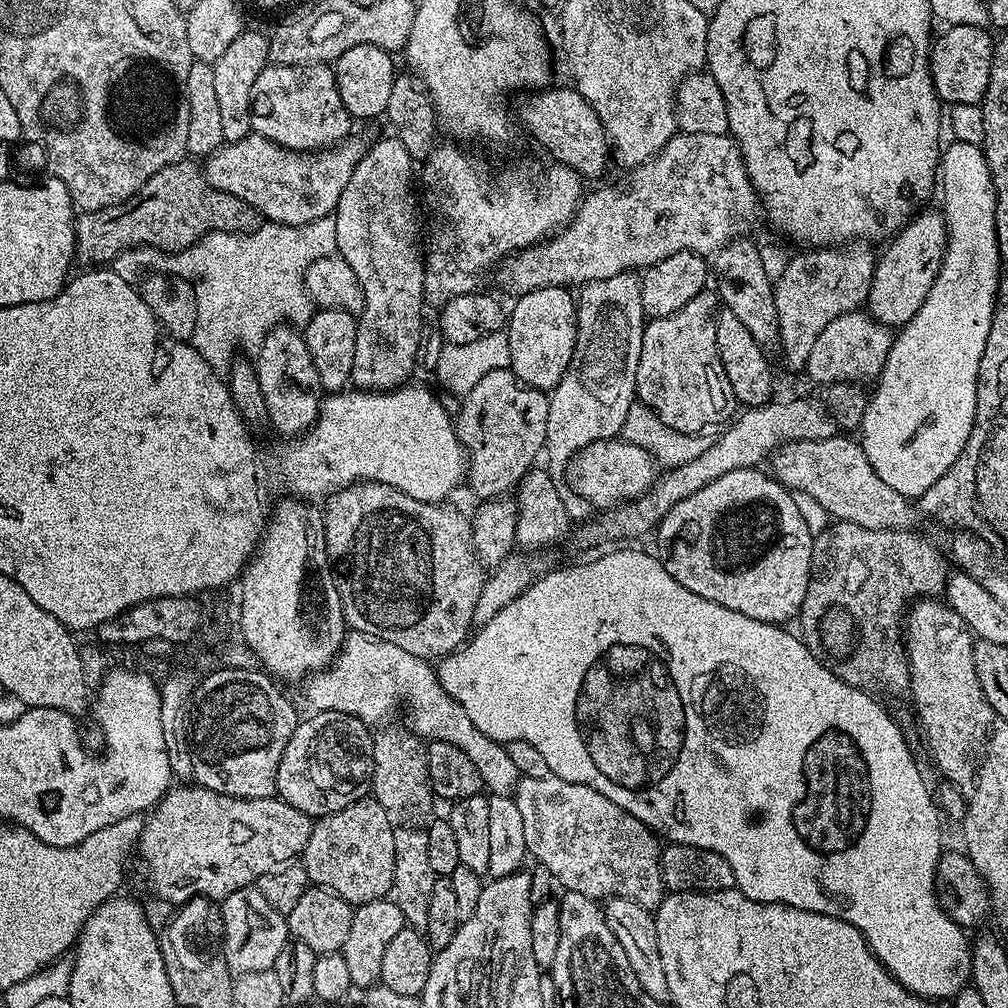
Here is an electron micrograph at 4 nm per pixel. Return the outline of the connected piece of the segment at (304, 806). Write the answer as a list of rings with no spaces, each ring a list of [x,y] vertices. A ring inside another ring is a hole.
[[[312,712],[309,720],[301,719],[290,735],[281,762],[276,770],[276,793],[294,810],[302,810],[302,814],[319,818],[333,816],[346,806],[365,799],[372,787],[372,737],[369,725],[358,718],[341,712]]]

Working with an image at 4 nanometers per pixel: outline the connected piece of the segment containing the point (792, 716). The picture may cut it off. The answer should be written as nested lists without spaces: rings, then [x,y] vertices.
[[[620,546],[615,550],[605,551],[608,552],[605,556],[600,556],[597,560],[590,561],[589,564],[572,564],[569,568],[556,568],[553,572],[548,572],[545,576],[543,573],[539,578],[533,580],[532,585],[521,596],[514,598],[514,602],[510,602],[510,606],[498,610],[494,614],[494,618],[487,620],[483,626],[477,627],[474,635],[463,647],[455,652],[449,652],[435,665],[436,677],[440,680],[442,690],[450,698],[454,698],[460,703],[462,710],[466,710],[466,714],[470,716],[470,722],[474,722],[474,726],[478,726],[478,730],[482,730],[482,734],[501,742],[510,740],[530,742],[530,746],[535,746],[541,752],[542,758],[546,758],[546,766],[551,775],[562,778],[566,782],[585,784],[598,790],[598,794],[602,794],[610,802],[614,802],[614,806],[622,806],[622,810],[626,810],[626,814],[634,814],[634,818],[638,818],[638,822],[642,822],[652,829],[657,837],[663,838],[665,841],[686,846],[698,846],[699,848],[713,848],[718,854],[722,854],[722,858],[726,858],[726,862],[730,862],[730,870],[734,870],[736,888],[742,894],[746,894],[746,898],[754,898],[754,902],[794,906],[798,910],[810,910],[814,914],[836,916],[840,920],[850,922],[850,926],[854,926],[862,934],[862,938],[870,946],[870,950],[880,960],[880,965],[906,991],[912,993],[913,996],[922,996],[929,1002],[951,1001],[953,996],[957,996],[962,989],[969,987],[972,945],[969,933],[960,925],[955,924],[940,909],[940,903],[936,901],[936,867],[942,855],[942,847],[940,848],[942,813],[934,799],[933,789],[931,787],[928,789],[928,784],[924,781],[919,766],[916,765],[916,756],[908,749],[908,740],[904,737],[903,730],[896,725],[895,718],[888,716],[887,710],[872,697],[875,695],[838,679],[824,665],[823,659],[815,656],[805,646],[803,639],[795,631],[793,631],[794,633],[787,632],[789,629],[779,624],[763,624],[754,618],[746,618],[746,614],[726,610],[726,606],[718,606],[718,602],[710,602],[706,598],[694,594],[692,590],[686,590],[686,586],[682,586],[682,582],[674,582],[674,578],[670,578],[664,563],[653,553],[651,556],[648,552],[639,552],[638,549],[632,547],[636,546]]]

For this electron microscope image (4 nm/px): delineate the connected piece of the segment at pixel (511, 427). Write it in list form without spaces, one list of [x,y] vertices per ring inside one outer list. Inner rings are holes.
[[[511,368],[491,370],[485,374],[474,388],[462,396],[459,401],[460,413],[454,416],[456,437],[464,447],[466,457],[466,484],[472,487],[472,492],[481,501],[494,500],[511,493],[527,472],[531,472],[536,460],[541,459],[546,438],[546,414],[548,413],[548,396],[537,388],[527,388],[513,374]]]

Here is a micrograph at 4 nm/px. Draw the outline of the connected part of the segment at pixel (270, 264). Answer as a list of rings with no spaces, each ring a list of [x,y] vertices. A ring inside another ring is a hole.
[[[335,215],[318,218],[314,222],[306,222],[302,226],[289,224],[261,223],[252,232],[209,232],[208,235],[183,248],[180,252],[161,252],[145,250],[143,247],[133,248],[126,259],[132,264],[153,264],[160,274],[171,274],[173,277],[187,280],[194,290],[194,298],[198,302],[198,322],[194,326],[194,334],[190,341],[193,348],[206,358],[206,362],[214,370],[227,369],[237,355],[236,347],[255,350],[266,338],[266,334],[280,324],[289,323],[303,326],[310,322],[314,311],[312,299],[304,285],[304,272],[308,265],[318,258],[330,256],[336,252],[336,218]]]

